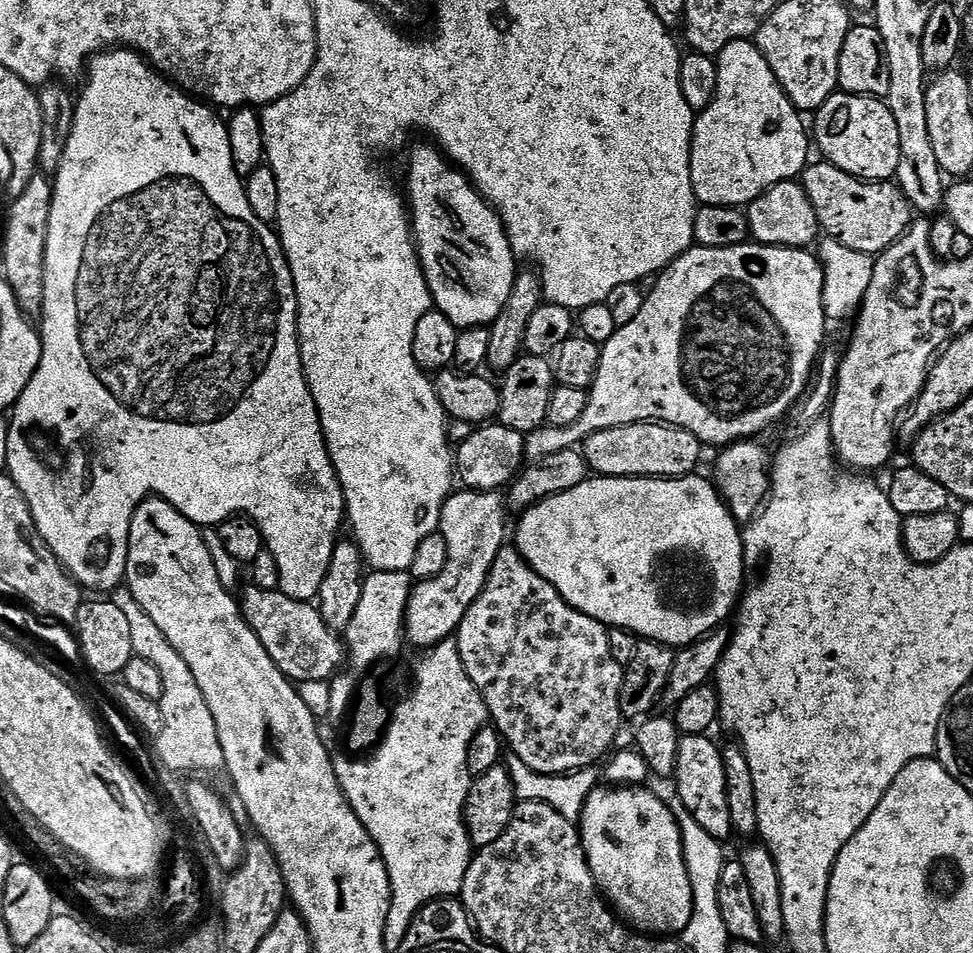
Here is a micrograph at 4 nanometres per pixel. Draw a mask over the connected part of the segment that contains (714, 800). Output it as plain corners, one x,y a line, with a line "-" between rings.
711,735
681,736
678,746
676,775
674,777
675,795
686,802
686,810
694,814
694,822
706,830
706,834
715,840
727,841
727,836
733,835
729,803
726,798
726,774
723,770
723,754
721,745
712,741

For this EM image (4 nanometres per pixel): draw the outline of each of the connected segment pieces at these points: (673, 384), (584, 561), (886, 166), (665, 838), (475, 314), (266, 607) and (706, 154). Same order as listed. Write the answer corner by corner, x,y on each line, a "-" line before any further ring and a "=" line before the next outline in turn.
749,242
730,246
729,248
702,248
693,246
683,252
673,264
669,264
663,272
655,277
652,289
644,300
644,305
628,320
617,327
616,332
600,349
600,365
598,374
594,378
588,392
588,405
582,410
582,418
574,422
569,428
553,428
545,426
526,436
526,456
529,461
546,458
546,454
558,454
558,450
579,445
587,436
598,430
606,430
623,424
642,424
645,422
659,422
674,428
690,430
700,439
701,445
720,444
727,446
737,442
756,438
759,432
767,430
771,424
776,424
788,411
797,407
798,401
805,395
810,381
814,376
814,369
822,355
824,344
824,326
826,319
823,306
823,268
815,255
803,248
782,248
770,244
=
689,474
686,476
678,476
675,478
641,478
638,476
596,476
590,478
586,482
582,482
582,486
574,486
574,490
566,490
566,494
558,494
557,496
551,496
541,502
541,504
533,504
527,512
523,513
519,517
520,525
516,528
516,541
514,541
514,547
517,552
520,553
520,557
536,573
542,578
546,578
546,582
550,582
558,590
558,594
570,605
571,608
576,608
582,614
586,614
590,618
594,618
600,624
607,626
608,628
624,628
627,632
633,632
637,638
643,638
646,640
657,640
659,644
667,644
669,648
673,650
679,650
689,644
692,644
695,640
700,640
702,637
707,636
710,632
715,632
721,627
720,624
728,615
733,615
734,609
737,607
738,601
742,596
742,589
744,584
744,568
746,569
746,561
744,558
744,537
742,535
741,527
737,524
737,521
733,520
731,512
728,510
728,505
725,504
723,498
720,497
719,492
716,490
716,485
711,479
703,480
700,474
=
837,91
815,113
816,136
814,132
814,144
820,147
820,152
825,161
838,170
842,170
851,176
857,176
860,180
873,182
888,182
893,179
898,170
898,158
900,157
900,143
898,142
898,125
894,123
894,114
890,114
887,103
883,99
874,96
855,96
849,92
=
603,787
592,789
578,821
580,842
584,845
588,868
596,880
597,889
621,917
629,916
632,919
630,924
633,929
644,934
683,934
692,913
692,891
690,874
686,874
686,860
682,854
681,834
674,814
663,799
659,800
654,793
647,792
647,787
=
429,144
418,145
408,160
406,207
410,213
412,239
435,311
446,314
446,318
450,318
460,330
490,326
502,313
514,289
518,257
512,252
499,212
484,199
471,180
450,163
439,147
=
248,586
238,603
244,621
254,630
258,642
266,646
266,654
270,654
274,666
282,670
287,680
300,686
316,684
319,680
331,681
341,671
346,660
346,645
337,633
326,626
315,603
295,600
279,590
271,592
255,586
=
735,40
730,42
730,46
726,46
719,52
715,57
715,61
718,66
718,90
714,94
714,102
710,102
710,106
706,106
704,111
697,115
696,124
692,127
690,174
692,175
694,194
701,205
713,204
714,206
726,206
727,208
740,208
757,200
767,188
774,187
778,182
796,180
803,173
810,163
810,157
808,157
810,136
809,133
808,136
804,133
804,124
800,121
802,119
801,113
792,105
790,98
782,90
778,78
774,78
774,70
770,70
770,62
766,62
766,58
758,51
752,40

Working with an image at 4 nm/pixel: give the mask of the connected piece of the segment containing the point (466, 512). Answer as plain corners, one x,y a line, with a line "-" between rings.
456,490
449,496
440,511
440,526
438,531
442,538
446,538
446,562
442,570
430,580
421,580
415,585
408,599
408,609
404,611
403,635
412,644
417,644
420,650
433,648
443,640
449,639
455,633
456,627
462,622
466,610
482,592
482,586
486,584
486,578
490,572
490,566
494,564
494,558
505,547
504,540
504,512
506,513
506,500
499,491
474,492
471,490

